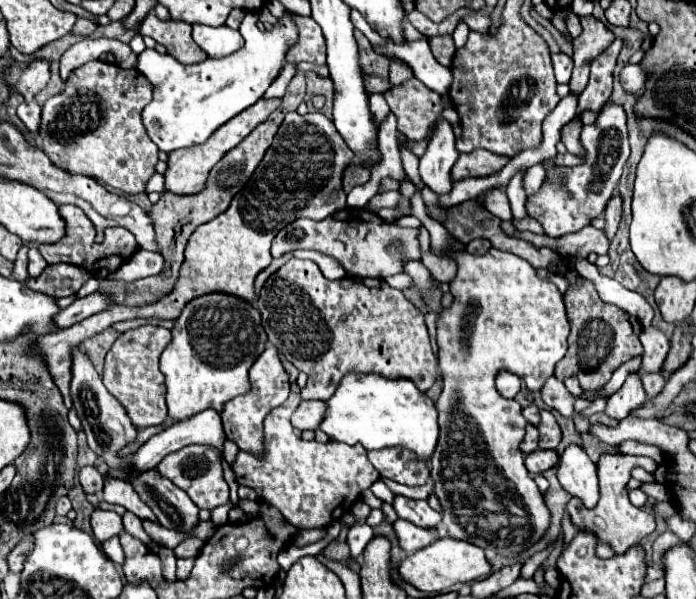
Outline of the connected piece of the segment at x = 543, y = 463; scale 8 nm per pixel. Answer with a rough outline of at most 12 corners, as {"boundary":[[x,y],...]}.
{"boundary":[[556,451],[526,455],[530,473],[544,473],[558,463]]}

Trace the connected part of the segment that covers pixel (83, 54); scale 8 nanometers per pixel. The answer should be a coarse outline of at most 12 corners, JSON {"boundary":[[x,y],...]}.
{"boundary":[[82,37],[60,59],[60,75],[116,53],[110,39]]}

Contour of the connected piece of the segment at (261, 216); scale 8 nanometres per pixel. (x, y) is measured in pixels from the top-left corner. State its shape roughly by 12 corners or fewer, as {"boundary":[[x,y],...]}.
{"boundary":[[286,113],[246,187],[190,235],[170,295],[38,339],[66,407],[72,351],[190,299],[252,301],[274,235],[346,207],[344,139]]}

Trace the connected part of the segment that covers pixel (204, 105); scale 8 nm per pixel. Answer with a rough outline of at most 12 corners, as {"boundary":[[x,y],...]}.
{"boundary":[[257,11],[246,45],[182,65],[144,49],[154,85],[142,119],[160,151],[204,143],[254,105],[298,31],[286,11],[272,31]]}

